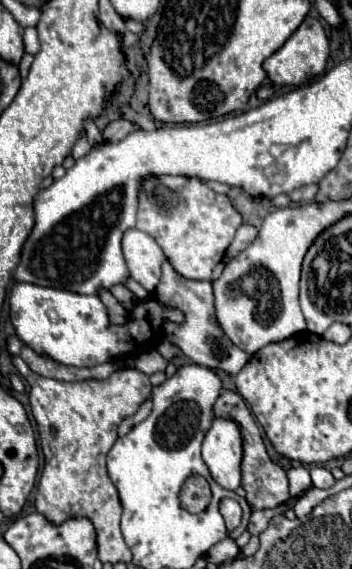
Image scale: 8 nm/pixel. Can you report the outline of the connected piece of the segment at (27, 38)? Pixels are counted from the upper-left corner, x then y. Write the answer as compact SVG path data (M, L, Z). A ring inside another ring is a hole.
M27 27L25 35L23 35L23 43L25 43L25 51L35 55L39 51L39 39L37 39L37 29L35 27Z

